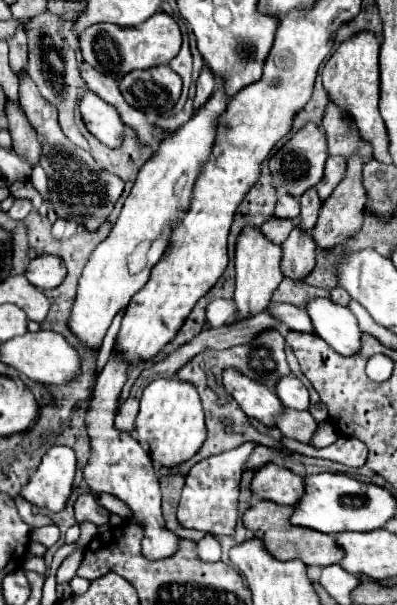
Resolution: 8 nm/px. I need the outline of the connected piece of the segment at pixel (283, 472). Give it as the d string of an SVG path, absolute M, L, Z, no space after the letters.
M267 463L255 473L251 489L261 499L281 505L295 505L305 495L305 477L299 477L275 463Z

